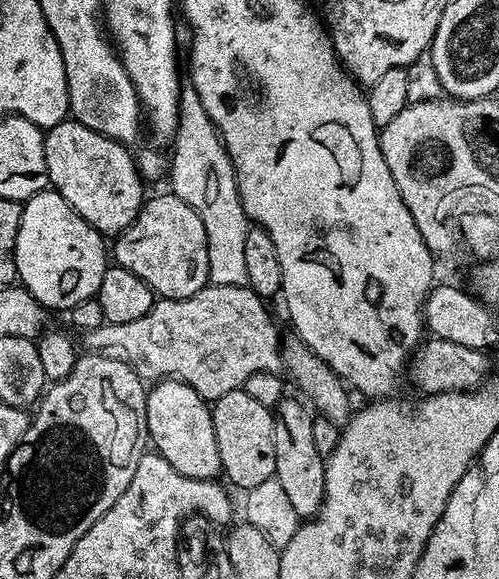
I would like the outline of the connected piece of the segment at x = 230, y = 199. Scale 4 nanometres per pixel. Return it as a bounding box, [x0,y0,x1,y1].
[168,87,252,287]

